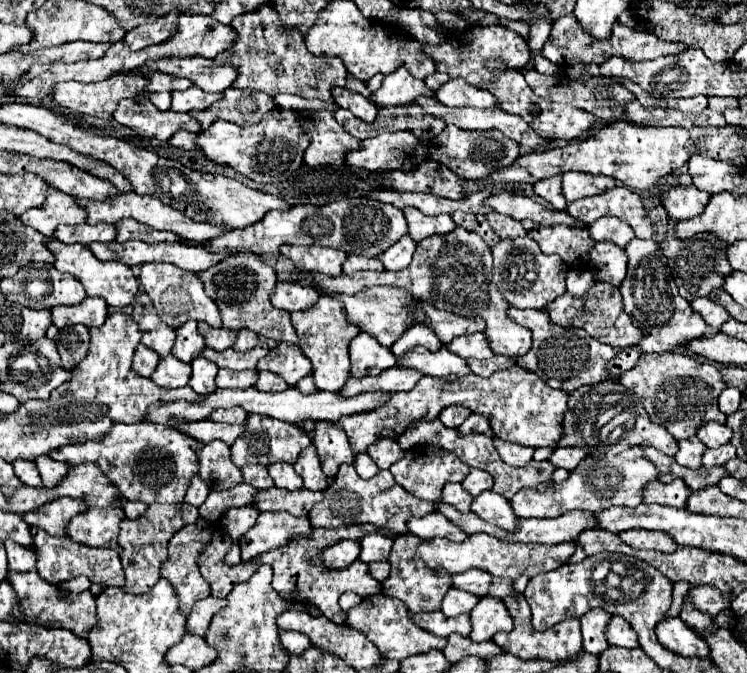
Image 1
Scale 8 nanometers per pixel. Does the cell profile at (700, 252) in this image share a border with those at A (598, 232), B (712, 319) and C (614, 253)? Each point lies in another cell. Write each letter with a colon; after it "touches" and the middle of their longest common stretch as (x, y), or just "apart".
A: apart
B: touches (699, 297)
C: apart

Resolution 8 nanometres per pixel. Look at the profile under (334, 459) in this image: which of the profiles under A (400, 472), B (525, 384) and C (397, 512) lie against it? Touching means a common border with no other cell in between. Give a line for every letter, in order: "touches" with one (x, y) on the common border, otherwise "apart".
A: apart
B: touches (347, 438)
C: touches (337, 471)

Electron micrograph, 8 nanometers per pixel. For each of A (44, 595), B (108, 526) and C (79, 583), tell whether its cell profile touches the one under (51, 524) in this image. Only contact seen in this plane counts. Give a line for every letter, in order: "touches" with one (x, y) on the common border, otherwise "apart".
A: apart
B: touches (71, 519)
C: apart

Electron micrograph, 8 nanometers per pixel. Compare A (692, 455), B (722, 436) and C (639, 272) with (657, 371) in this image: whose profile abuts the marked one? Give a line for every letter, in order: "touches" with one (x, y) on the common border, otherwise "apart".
A: touches (687, 437)
B: touches (708, 422)
C: touches (671, 350)

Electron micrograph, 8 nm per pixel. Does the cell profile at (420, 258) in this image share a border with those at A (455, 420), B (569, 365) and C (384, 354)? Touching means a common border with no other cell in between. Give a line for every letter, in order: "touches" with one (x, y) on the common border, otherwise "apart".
A: apart
B: touches (520, 325)
C: apart

